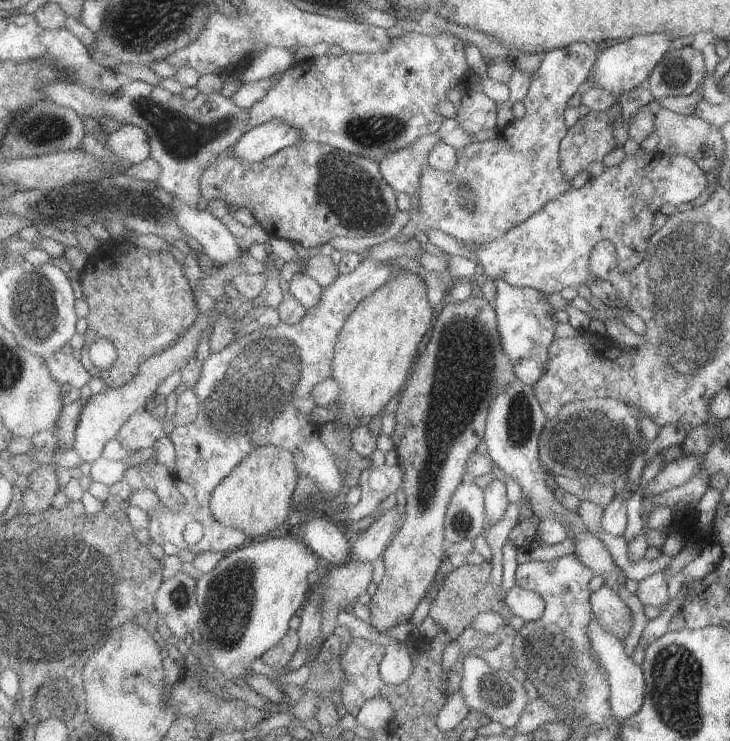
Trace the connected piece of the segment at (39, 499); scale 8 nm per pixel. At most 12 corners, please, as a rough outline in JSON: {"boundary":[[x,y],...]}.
{"boundary":[[54,468],[31,474],[23,493],[24,514],[40,514],[55,505],[61,491]]}

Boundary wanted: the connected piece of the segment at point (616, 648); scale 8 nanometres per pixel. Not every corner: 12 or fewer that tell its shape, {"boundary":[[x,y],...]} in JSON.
{"boundary":[[596,619],[592,651],[609,673],[612,716],[626,720],[642,708],[642,667]]}

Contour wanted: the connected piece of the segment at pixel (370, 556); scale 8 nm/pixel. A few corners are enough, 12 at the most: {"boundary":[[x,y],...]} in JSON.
{"boundary":[[406,506],[379,515],[353,543],[354,561],[382,558],[407,516]]}

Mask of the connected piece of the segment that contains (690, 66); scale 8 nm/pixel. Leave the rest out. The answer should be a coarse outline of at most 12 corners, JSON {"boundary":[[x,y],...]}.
{"boundary":[[670,49],[646,80],[655,99],[690,96],[707,75],[702,51]]}

